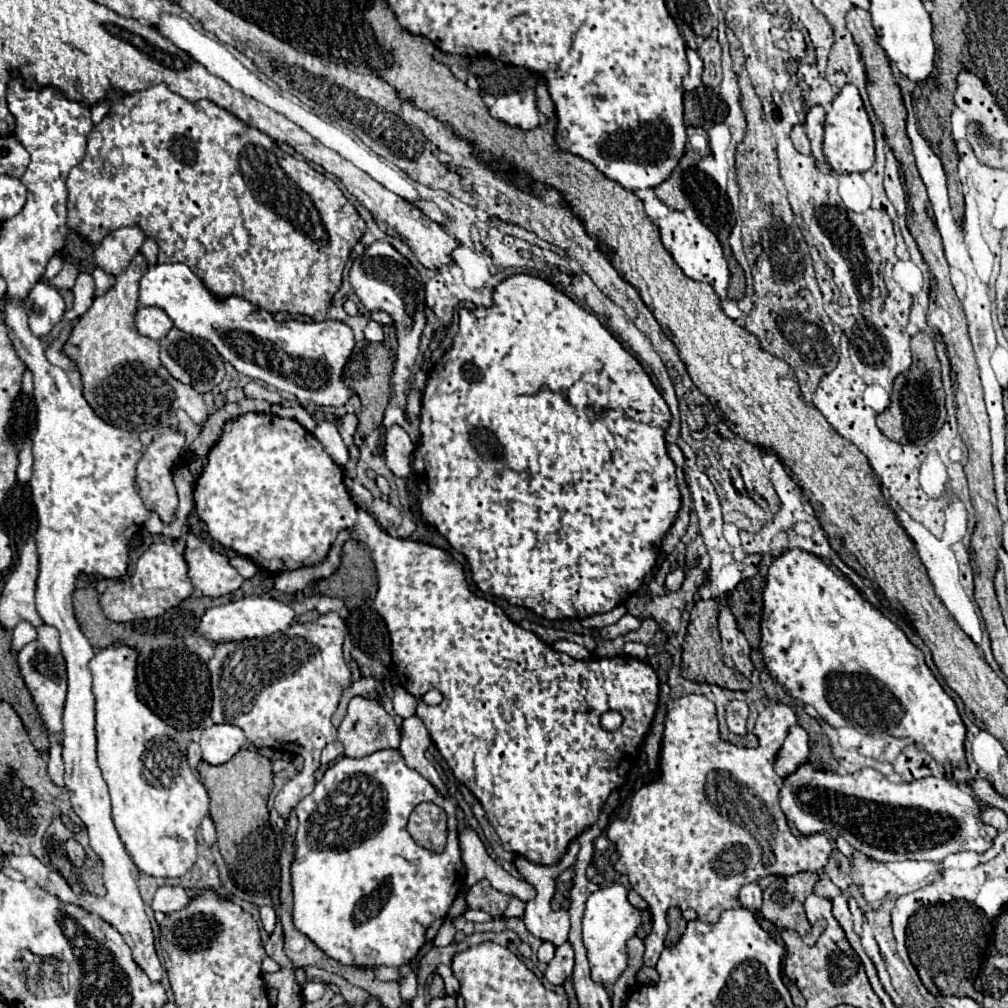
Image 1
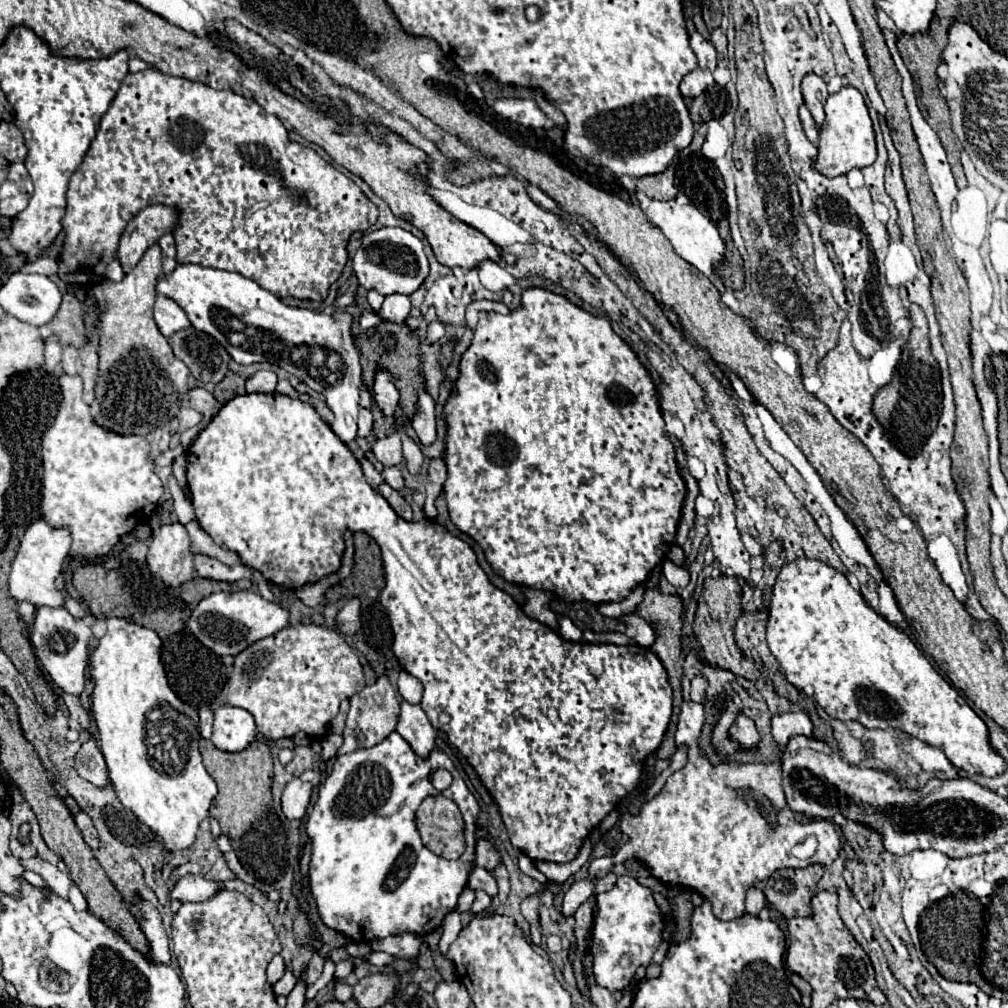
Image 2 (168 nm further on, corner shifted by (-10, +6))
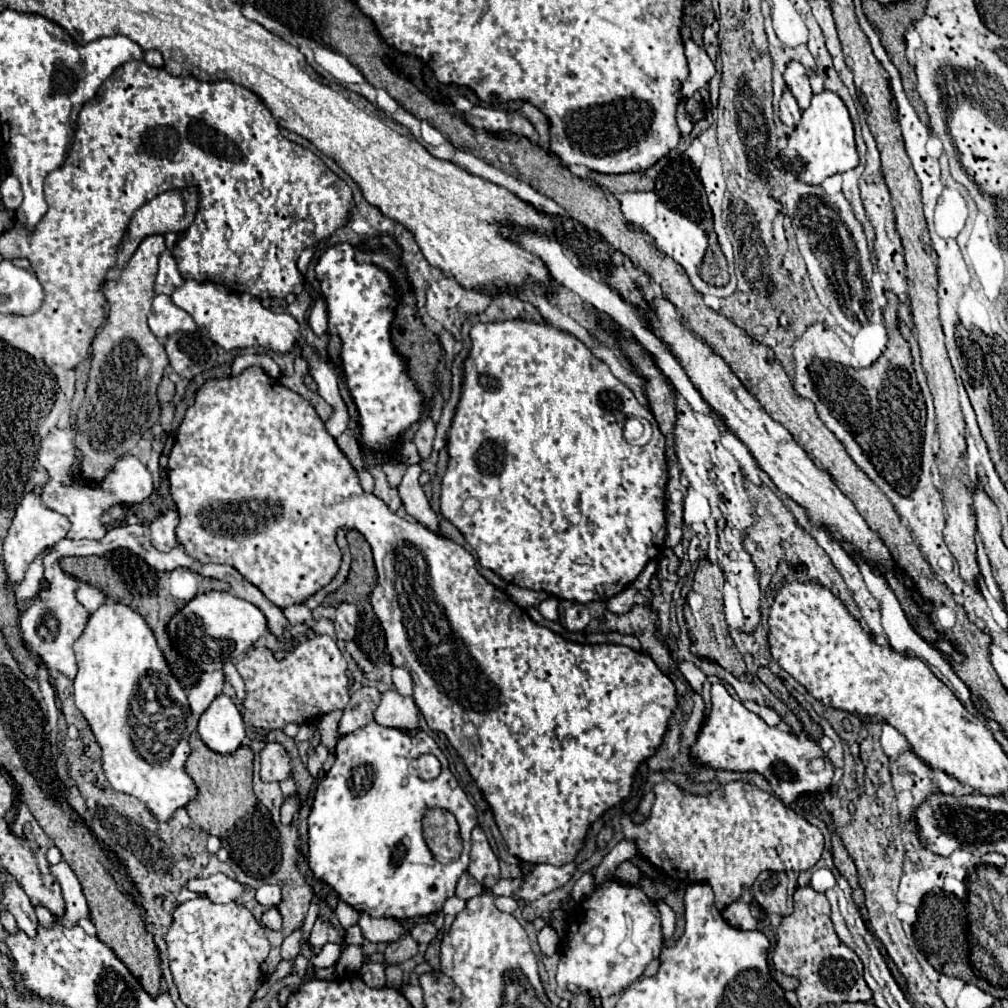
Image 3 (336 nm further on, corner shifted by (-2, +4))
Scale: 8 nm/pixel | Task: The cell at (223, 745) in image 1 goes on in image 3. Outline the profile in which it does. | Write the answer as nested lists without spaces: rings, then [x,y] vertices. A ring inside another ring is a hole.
[[[227,695],[215,697],[203,717],[199,717],[197,731],[203,743],[217,753],[233,753],[245,739],[245,723],[241,713]]]

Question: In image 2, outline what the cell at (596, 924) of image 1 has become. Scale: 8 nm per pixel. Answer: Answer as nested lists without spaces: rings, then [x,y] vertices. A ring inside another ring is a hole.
[[[619,877],[615,887],[597,895],[595,923],[591,931],[589,953],[593,955],[593,979],[597,985],[609,991],[621,991],[627,987],[639,967],[653,963],[653,953],[663,941],[665,921],[655,905],[653,891],[639,885],[633,877]]]

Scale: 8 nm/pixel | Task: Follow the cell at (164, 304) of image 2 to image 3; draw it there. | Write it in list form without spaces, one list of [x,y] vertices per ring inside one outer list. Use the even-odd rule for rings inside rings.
[[[155,295],[153,311],[149,315],[149,329],[155,337],[163,339],[177,331],[197,331],[197,325],[183,309],[175,307],[167,295]]]

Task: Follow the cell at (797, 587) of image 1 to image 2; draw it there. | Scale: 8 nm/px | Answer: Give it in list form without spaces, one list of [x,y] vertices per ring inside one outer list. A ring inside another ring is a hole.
[[[795,559],[781,569],[769,605],[767,643],[775,659],[785,669],[787,681],[797,689],[813,685],[815,701],[829,717],[839,721],[859,721],[867,729],[901,729],[927,745],[939,747],[955,767],[971,775],[979,773],[985,777],[997,777],[1007,769],[1007,761],[991,747],[985,721],[933,669],[915,643],[873,611],[861,593],[849,585],[847,577],[829,565],[817,559]]]

